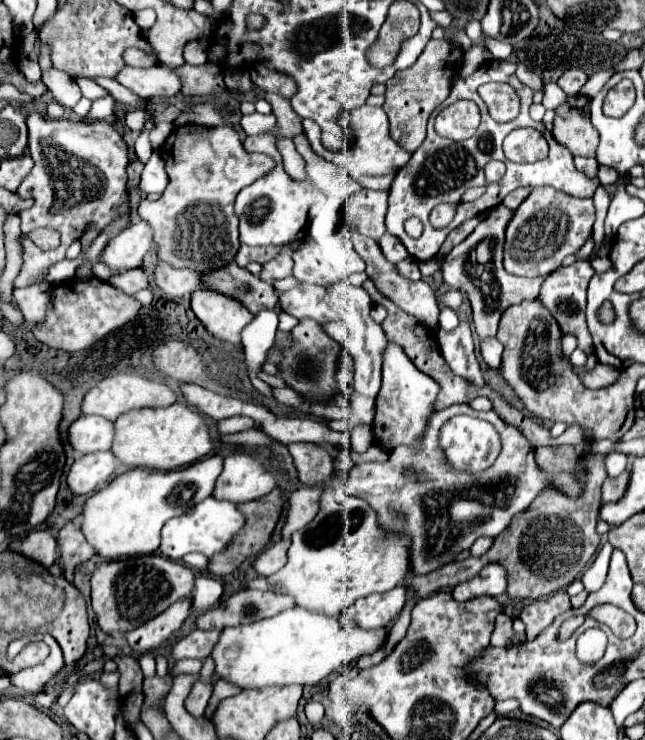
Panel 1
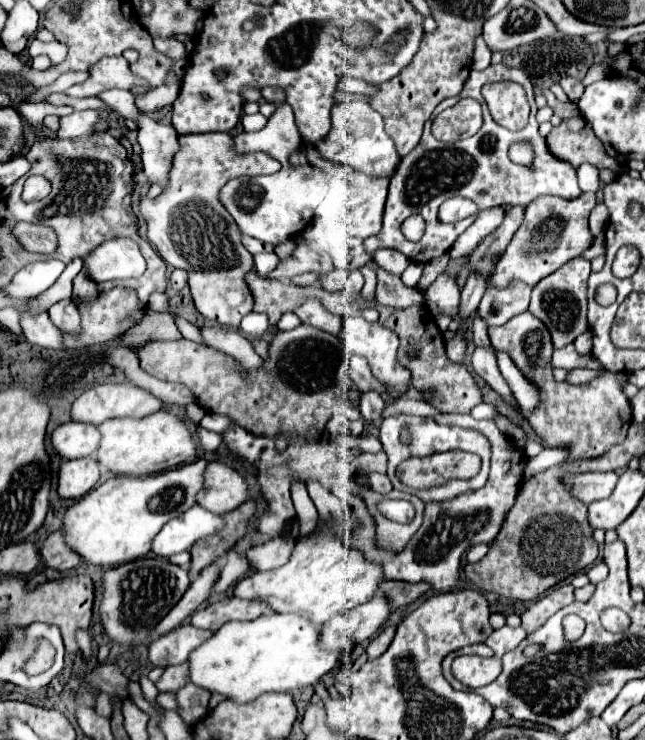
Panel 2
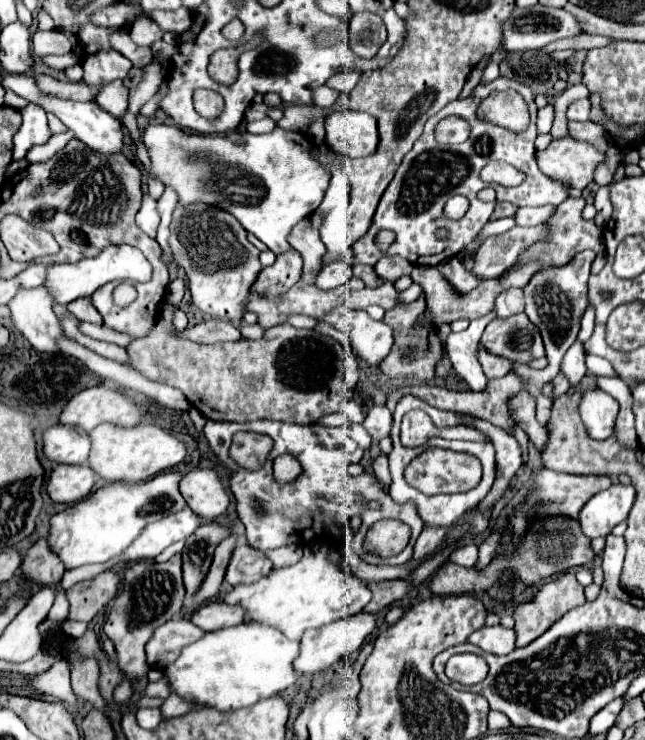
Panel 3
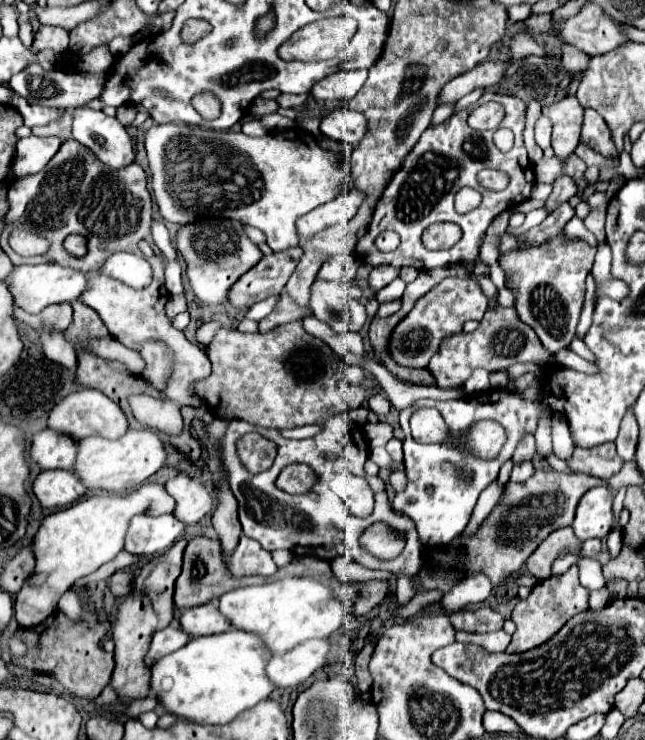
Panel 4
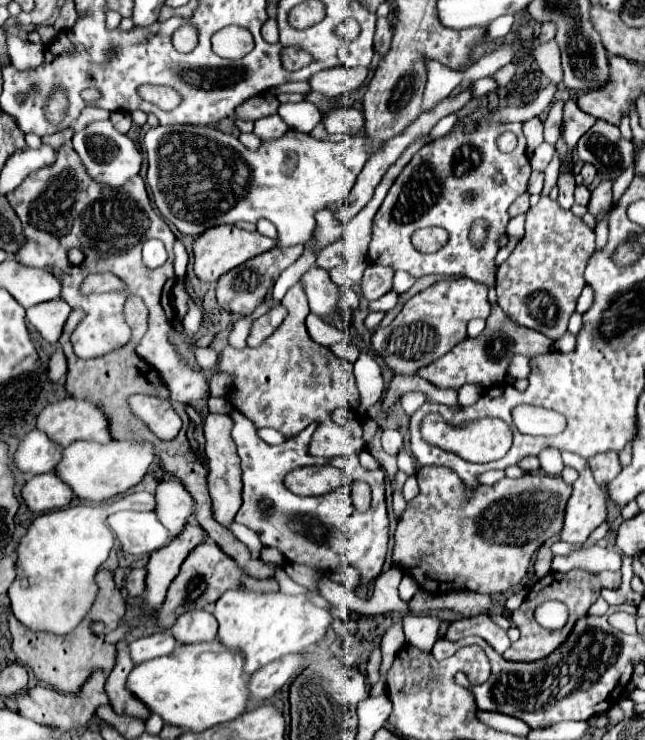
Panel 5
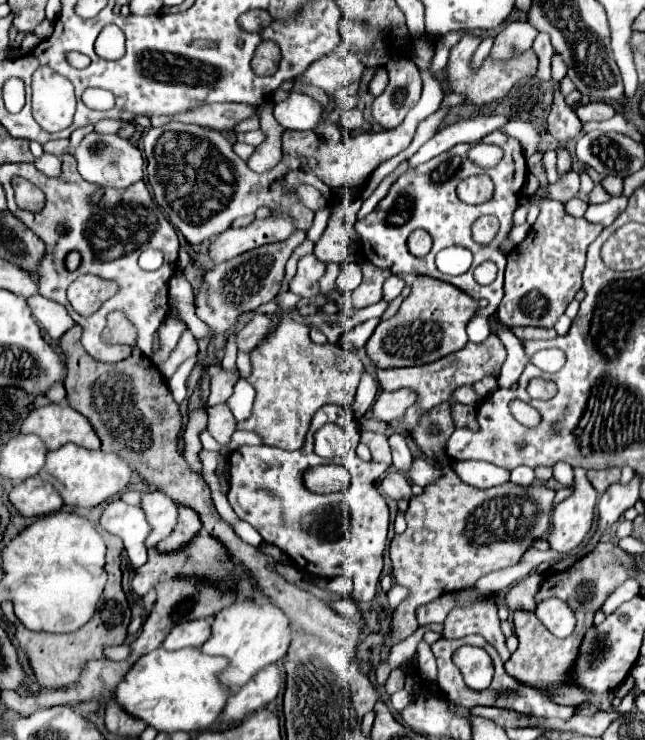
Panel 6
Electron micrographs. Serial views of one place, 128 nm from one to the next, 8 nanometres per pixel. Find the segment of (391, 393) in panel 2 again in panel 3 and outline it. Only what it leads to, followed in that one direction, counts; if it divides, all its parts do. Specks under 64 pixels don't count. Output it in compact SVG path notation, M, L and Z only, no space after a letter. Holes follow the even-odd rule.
M342 306L330 312L324 320L348 334L352 350L370 368L380 368L380 362L384 360L384 356L388 356L394 344L392 328L384 322L372 320L364 310L348 310Z

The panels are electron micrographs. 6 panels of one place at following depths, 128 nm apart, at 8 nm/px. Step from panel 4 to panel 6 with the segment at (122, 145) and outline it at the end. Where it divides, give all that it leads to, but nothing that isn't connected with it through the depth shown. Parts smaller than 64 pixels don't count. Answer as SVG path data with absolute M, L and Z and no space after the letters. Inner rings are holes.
M98 132L86 134L80 146L74 150L74 156L78 160L80 176L102 188L128 188L130 184L142 180L144 176L142 174L144 160L140 150L134 144L130 144L130 140L120 138L116 134L98 134Z

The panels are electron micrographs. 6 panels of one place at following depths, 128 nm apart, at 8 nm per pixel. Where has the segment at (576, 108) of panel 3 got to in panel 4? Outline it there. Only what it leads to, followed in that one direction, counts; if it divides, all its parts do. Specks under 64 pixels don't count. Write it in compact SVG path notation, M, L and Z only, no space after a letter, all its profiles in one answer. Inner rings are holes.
M586 108L584 110L584 122L582 122L582 142L594 146L598 152L602 152L604 156L618 156L616 154L616 148L610 140L610 132L608 132L608 126L604 122L604 118L594 112L592 108Z

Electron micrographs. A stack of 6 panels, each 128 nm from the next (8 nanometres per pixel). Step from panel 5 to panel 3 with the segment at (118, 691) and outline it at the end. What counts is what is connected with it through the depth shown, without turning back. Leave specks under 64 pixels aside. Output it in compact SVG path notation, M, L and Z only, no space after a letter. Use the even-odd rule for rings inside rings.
M174 556L164 564L138 562L124 570L122 586L116 598L112 600L104 632L114 642L118 654L118 666L128 678L140 678L148 672L150 666L146 662L144 646L160 624L168 622L180 612L182 600L184 600L184 582L182 582L180 556Z

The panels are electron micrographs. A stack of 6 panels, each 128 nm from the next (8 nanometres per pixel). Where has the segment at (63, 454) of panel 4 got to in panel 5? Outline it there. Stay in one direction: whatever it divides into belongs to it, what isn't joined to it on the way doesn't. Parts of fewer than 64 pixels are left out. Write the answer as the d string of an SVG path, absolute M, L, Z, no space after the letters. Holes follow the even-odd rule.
M32 430L20 442L14 464L26 474L46 474L54 472L62 460L62 446L50 440L42 430Z

